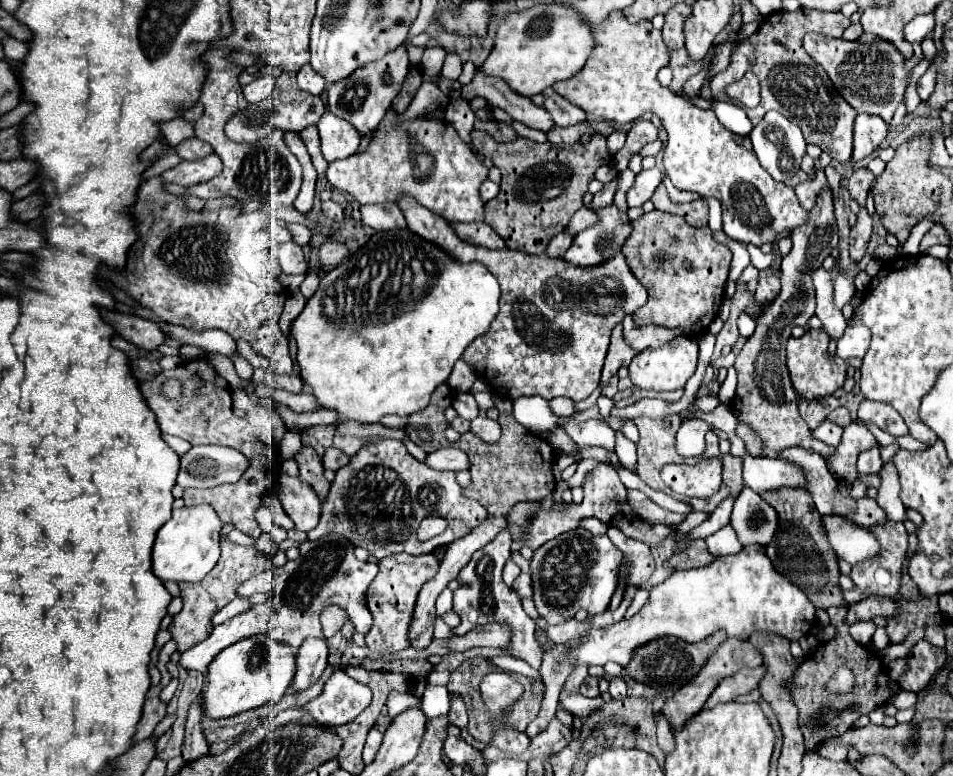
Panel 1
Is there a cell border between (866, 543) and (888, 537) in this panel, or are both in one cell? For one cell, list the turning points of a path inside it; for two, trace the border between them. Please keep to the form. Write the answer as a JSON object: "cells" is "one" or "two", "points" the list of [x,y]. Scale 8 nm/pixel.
{"cells":"two","points":[[852,566],[872,560],[880,550],[877,538],[867,528]]}

